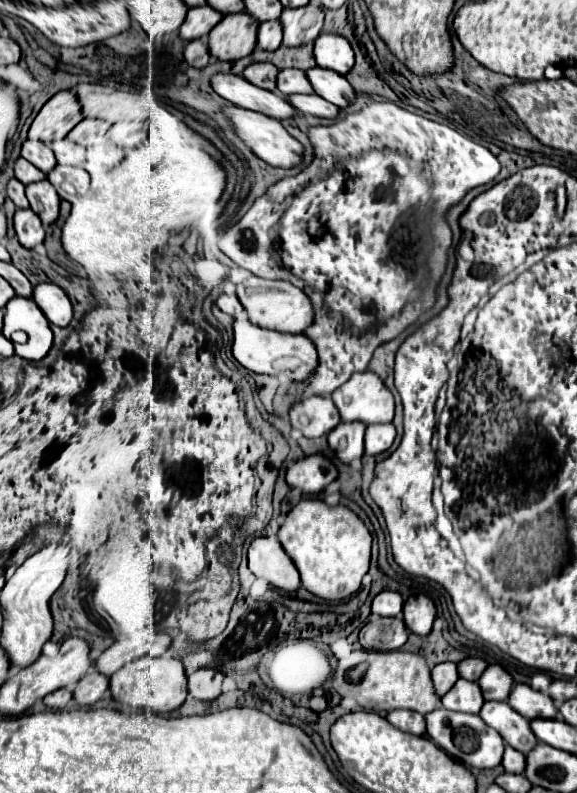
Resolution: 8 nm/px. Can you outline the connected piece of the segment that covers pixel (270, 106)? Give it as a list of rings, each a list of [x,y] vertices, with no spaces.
[[[219,72],[211,78],[211,88],[221,98],[225,98],[227,102],[231,102],[239,108],[261,112],[261,114],[277,118],[277,120],[285,120],[295,114],[295,110],[291,110],[291,106],[287,106],[287,102],[283,102],[283,96],[257,88],[251,82],[247,82],[243,76]]]

